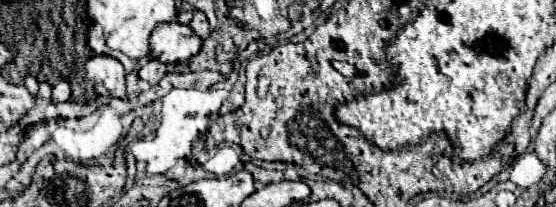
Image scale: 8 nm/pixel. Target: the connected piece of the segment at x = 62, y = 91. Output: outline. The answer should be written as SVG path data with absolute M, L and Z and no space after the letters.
M62 79L58 85L52 87L52 103L62 103L70 99L70 83L68 79Z

